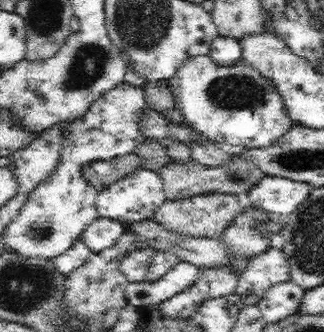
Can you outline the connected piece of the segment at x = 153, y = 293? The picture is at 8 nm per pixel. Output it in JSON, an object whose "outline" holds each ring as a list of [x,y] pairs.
{"outline":[[[181,261],[167,274],[164,274],[160,280],[156,280],[152,284],[147,284],[144,281],[129,283],[125,288],[127,302],[138,308],[164,302],[192,286],[198,280],[201,270],[200,267]]]}

